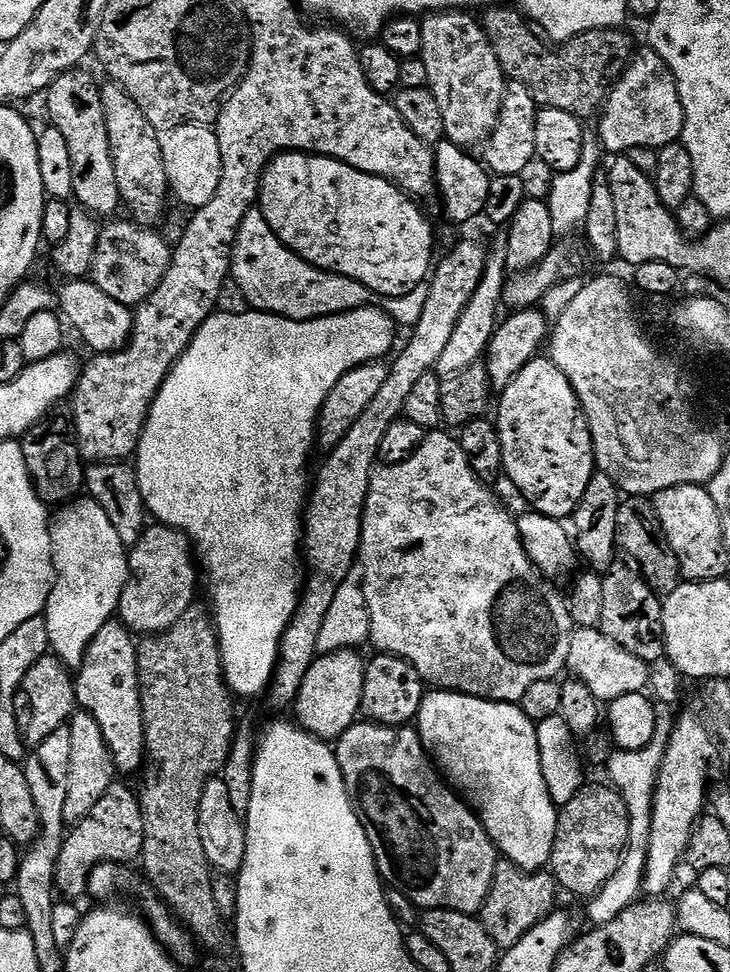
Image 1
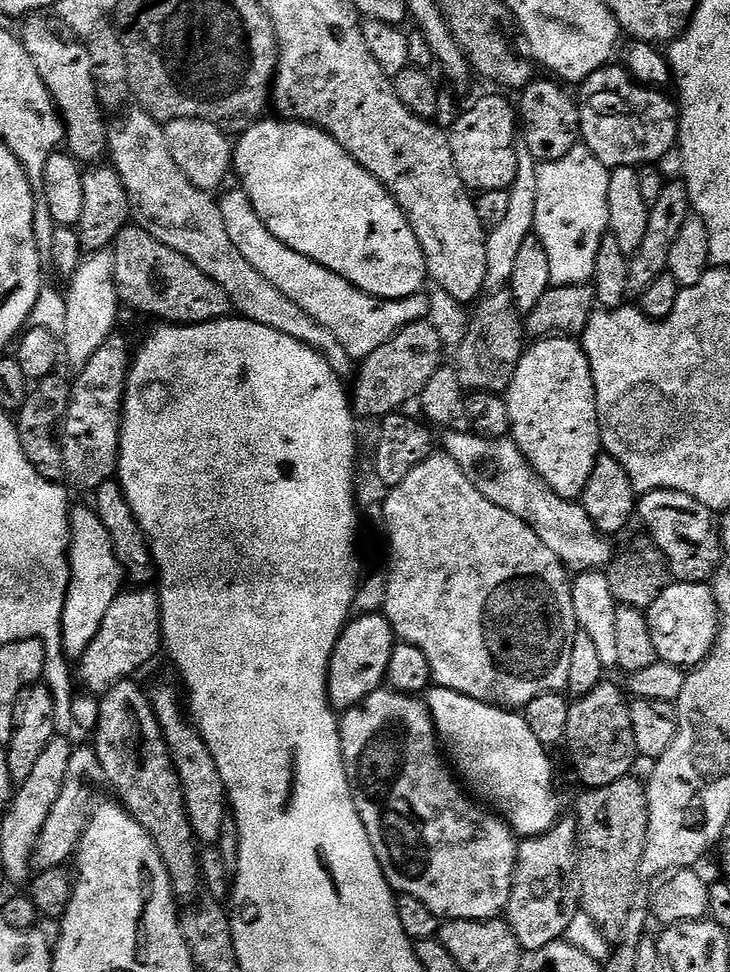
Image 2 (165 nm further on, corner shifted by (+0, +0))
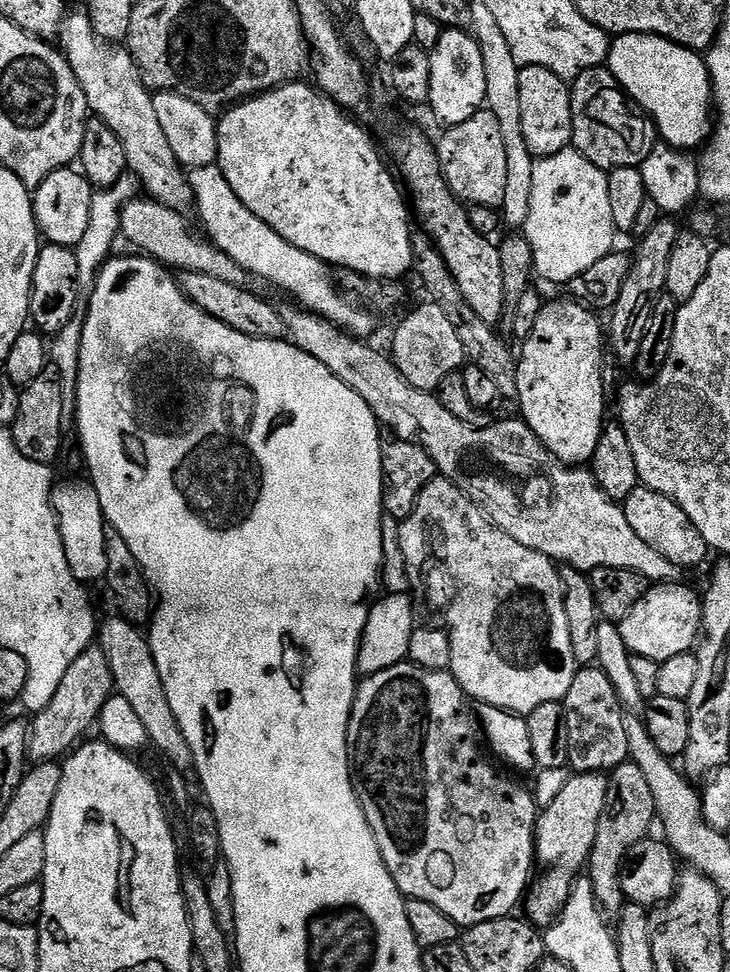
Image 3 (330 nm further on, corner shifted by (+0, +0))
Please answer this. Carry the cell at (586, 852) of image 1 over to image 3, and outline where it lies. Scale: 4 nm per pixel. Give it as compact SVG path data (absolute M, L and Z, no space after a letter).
M634 763L620 764L610 772L608 793L606 794L606 810L602 810L602 818L598 822L598 834L594 838L592 855L586 865L587 875L594 886L596 901L609 917L619 917L625 906L624 891L620 881L620 871L628 851L638 842L642 842L654 828L657 819L656 803L650 786L646 783L642 770Z

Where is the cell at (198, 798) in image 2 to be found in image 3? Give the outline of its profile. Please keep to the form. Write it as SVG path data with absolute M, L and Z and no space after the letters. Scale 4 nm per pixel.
M108 614L108 617L105 620L103 617L98 624L98 647L106 654L115 695L130 702L131 708L142 722L143 729L146 730L149 745L156 747L173 764L172 768L177 773L191 773L194 765L190 746L186 746L186 738L178 726L178 718L174 718L174 710L170 710L170 702L166 702L162 674L158 674L158 666L154 666L154 654L148 645L147 635L129 620Z

